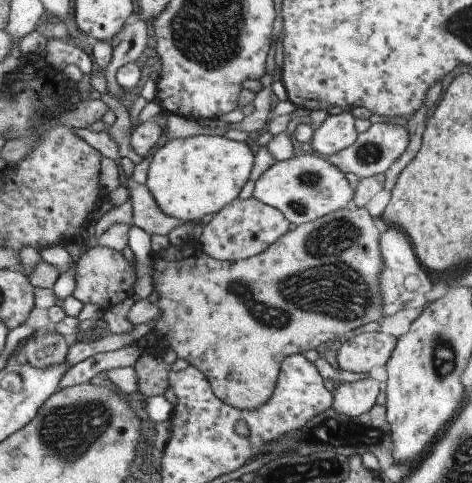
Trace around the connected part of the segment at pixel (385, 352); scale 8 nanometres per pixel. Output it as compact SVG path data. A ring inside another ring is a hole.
M366 332L352 336L342 342L336 352L336 362L340 370L348 372L370 372L374 366L382 366L392 356L398 338L382 332Z

